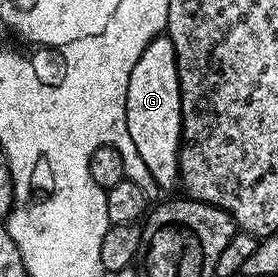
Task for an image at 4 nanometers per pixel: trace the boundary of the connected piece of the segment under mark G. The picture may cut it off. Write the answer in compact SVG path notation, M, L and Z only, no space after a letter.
M156 36L145 46L141 58L137 58L137 66L133 66L133 74L129 74L127 87L127 129L129 138L133 138L133 146L137 146L137 154L149 166L149 174L157 181L160 189L176 187L179 178L179 142L183 139L183 115L181 114L181 94L179 93L179 71L175 65L175 47L170 36Z

